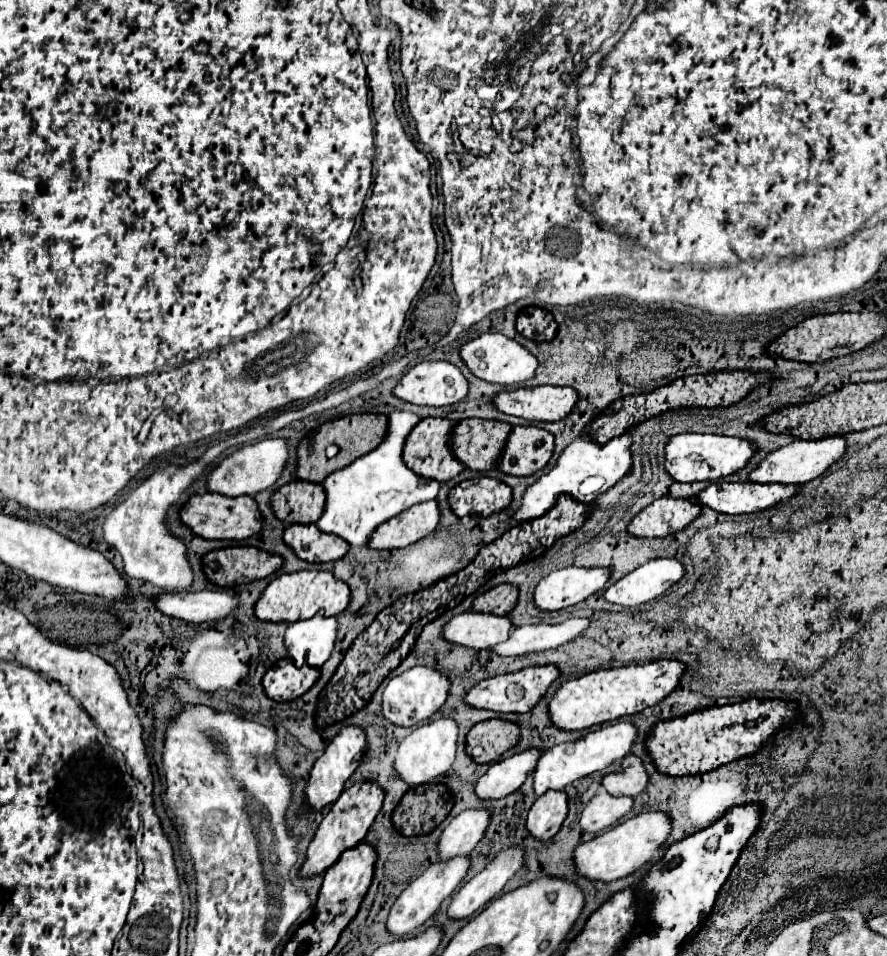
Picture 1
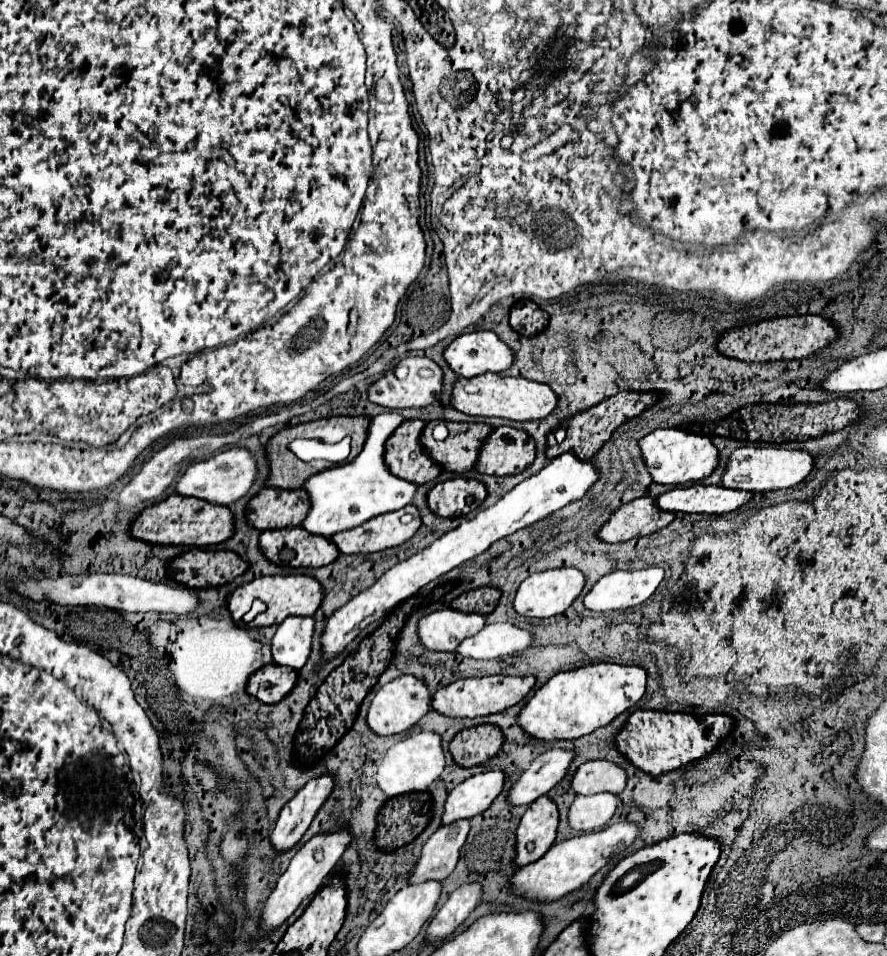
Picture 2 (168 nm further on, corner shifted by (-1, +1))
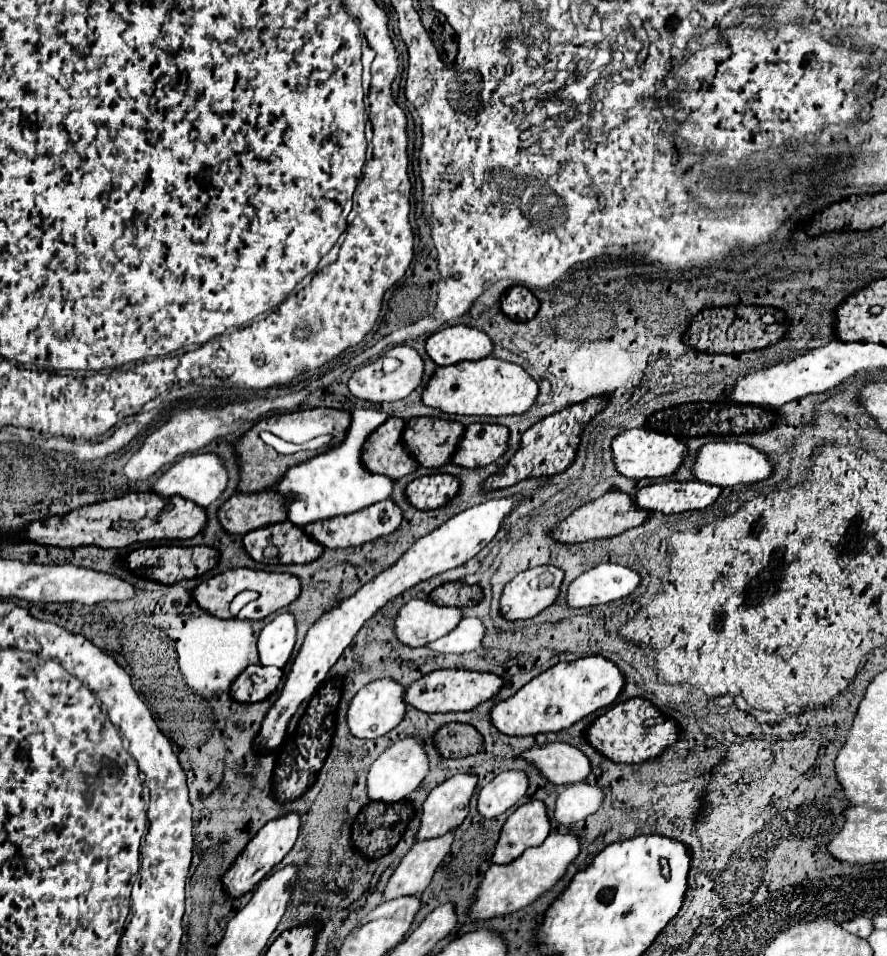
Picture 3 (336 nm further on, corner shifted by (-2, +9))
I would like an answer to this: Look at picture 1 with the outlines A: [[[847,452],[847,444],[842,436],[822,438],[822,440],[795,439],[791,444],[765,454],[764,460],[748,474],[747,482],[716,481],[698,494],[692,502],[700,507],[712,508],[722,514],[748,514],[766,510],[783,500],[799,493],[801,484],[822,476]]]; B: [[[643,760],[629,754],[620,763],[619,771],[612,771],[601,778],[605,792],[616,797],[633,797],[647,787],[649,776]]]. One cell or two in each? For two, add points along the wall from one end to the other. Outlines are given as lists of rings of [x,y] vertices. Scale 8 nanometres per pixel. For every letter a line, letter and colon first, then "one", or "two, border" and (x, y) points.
A: two, border (747, 481), (765, 484), (800, 485)
B: one

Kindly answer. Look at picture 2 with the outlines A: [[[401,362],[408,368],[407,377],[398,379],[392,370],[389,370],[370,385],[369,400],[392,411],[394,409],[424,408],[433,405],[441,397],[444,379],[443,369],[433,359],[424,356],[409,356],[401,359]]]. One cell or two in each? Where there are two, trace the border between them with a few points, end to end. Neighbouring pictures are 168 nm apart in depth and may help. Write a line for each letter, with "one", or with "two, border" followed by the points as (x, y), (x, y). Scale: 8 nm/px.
A: one

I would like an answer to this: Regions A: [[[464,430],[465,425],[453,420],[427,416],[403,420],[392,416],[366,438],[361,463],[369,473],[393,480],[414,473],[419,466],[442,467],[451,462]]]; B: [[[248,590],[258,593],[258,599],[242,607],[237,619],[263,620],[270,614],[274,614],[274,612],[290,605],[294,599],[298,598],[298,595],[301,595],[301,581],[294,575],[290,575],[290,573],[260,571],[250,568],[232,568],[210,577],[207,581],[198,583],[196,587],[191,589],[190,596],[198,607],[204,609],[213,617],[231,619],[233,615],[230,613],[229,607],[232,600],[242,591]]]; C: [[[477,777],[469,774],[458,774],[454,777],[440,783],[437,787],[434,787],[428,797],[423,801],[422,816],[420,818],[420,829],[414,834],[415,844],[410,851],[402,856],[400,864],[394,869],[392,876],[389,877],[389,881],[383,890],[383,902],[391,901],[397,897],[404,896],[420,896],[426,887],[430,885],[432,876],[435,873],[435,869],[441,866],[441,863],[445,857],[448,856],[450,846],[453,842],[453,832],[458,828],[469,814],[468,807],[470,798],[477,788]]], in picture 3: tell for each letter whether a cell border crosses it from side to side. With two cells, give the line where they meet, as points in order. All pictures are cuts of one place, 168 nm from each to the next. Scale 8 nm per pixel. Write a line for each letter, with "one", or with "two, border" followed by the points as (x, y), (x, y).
A: two, border (405, 420), (401, 442), (418, 466)
B: one
C: two, border (453, 831), (449, 830), (439, 836), (415, 842)

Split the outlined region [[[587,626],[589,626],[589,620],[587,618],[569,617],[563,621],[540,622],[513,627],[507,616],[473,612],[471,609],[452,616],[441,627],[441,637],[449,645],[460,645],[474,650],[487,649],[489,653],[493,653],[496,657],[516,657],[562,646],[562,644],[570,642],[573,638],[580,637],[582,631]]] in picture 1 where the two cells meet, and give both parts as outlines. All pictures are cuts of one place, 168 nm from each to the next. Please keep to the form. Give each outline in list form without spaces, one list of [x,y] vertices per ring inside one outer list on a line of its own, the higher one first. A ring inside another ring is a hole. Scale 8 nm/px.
[[[472,609],[452,616],[441,627],[441,637],[449,645],[460,645],[474,650],[489,649],[508,639],[513,629],[507,616],[496,616]]]
[[[569,617],[563,621],[513,627],[508,639],[489,647],[488,651],[496,657],[516,657],[555,649],[580,637],[587,626],[587,618]]]

